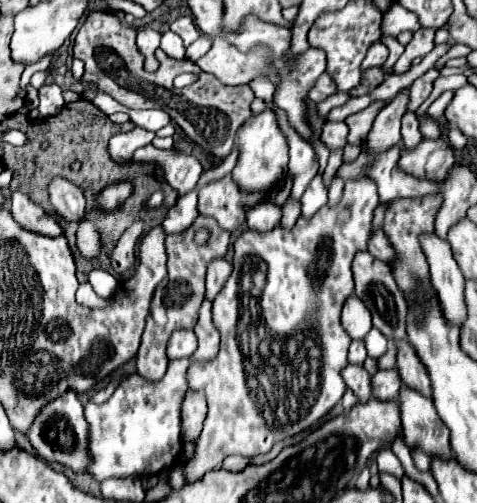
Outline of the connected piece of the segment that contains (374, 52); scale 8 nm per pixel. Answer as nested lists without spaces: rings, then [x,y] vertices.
[[[379,41],[379,43],[373,43],[371,47],[369,47],[369,53],[367,53],[367,57],[363,59],[363,65],[361,65],[361,69],[365,71],[365,69],[371,69],[371,67],[377,67],[377,65],[383,65],[385,61],[387,61],[387,55],[389,55],[389,49]]]

